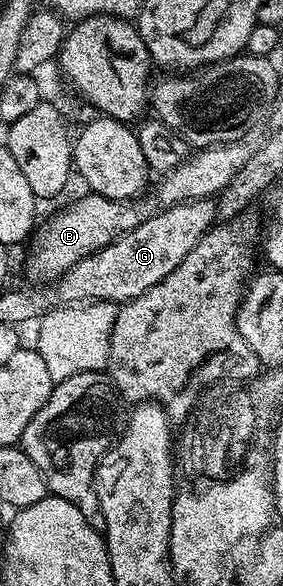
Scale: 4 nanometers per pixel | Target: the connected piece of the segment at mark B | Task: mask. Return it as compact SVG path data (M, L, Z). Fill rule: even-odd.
M85 193L82 199L66 205L57 211L45 224L36 228L31 242L28 244L29 256L25 259L25 271L33 280L41 285L52 284L60 275L67 273L71 265L83 261L91 253L111 245L123 233L143 225L151 214L151 208L145 204L144 198L108 199L102 195Z

